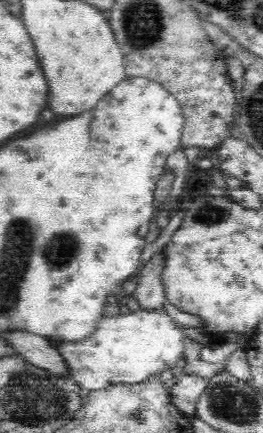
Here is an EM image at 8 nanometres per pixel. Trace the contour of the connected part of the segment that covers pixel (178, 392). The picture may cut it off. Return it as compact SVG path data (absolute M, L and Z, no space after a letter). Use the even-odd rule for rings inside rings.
M185 375L180 377L171 388L173 402L185 414L193 417L193 414L196 413L197 400L203 391L205 391L209 381L209 377L203 377L203 375Z

